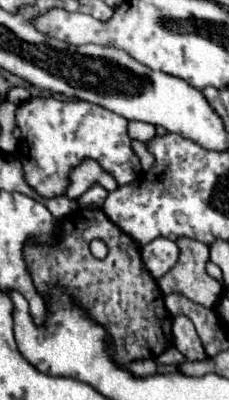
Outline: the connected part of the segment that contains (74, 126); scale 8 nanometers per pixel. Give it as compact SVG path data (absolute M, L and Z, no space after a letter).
M30 99L16 111L18 127L22 131L18 143L18 157L24 167L24 181L44 199L66 195L70 185L70 171L84 159L94 159L116 183L128 185L140 175L140 161L130 147L126 119L88 101L56 101Z

